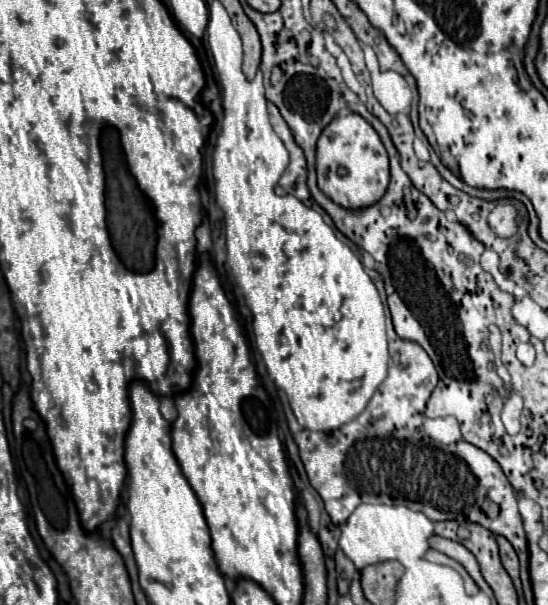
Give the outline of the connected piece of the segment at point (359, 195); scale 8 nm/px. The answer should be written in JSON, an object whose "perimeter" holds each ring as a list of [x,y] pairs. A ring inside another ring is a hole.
{"perimeter":[[[342,113],[334,117],[322,131],[316,147],[318,187],[338,205],[346,209],[364,209],[376,203],[390,183],[388,153],[374,127],[358,113]],[[338,167],[346,167],[348,175],[340,177]]]}

